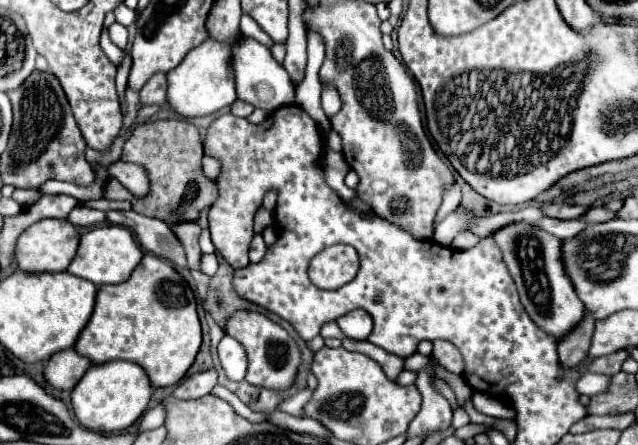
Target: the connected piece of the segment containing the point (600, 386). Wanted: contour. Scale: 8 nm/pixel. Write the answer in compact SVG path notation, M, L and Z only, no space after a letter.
M585 374L581 380L575 382L575 390L579 390L579 394L585 396L593 396L599 392L605 392L609 386L609 376L599 376L599 374Z

